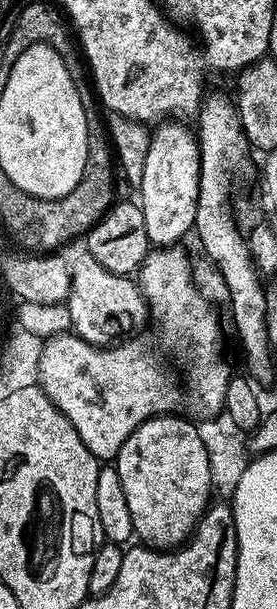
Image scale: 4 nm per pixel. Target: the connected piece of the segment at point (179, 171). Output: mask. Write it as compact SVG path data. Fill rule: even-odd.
M169 119L164 123L158 124L156 128L152 130L150 139L150 151L147 152L147 161L144 164L143 179L139 188L139 204L143 211L143 223L147 223L147 239L149 240L150 246L153 247L164 247L166 245L175 245L184 242L184 237L190 236L191 230L194 228L193 220L195 219L195 211L197 210L197 192L199 191L199 175L201 174L201 149L197 146L197 138L194 130L189 129L188 124L182 123L177 119Z

